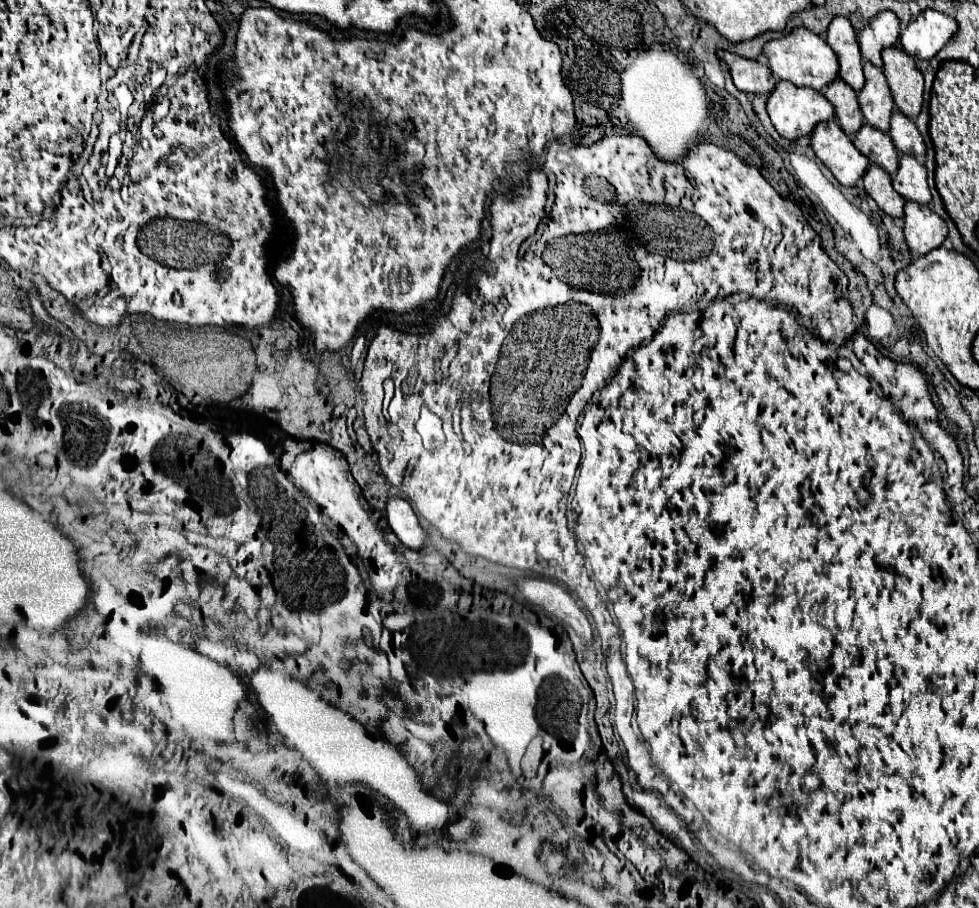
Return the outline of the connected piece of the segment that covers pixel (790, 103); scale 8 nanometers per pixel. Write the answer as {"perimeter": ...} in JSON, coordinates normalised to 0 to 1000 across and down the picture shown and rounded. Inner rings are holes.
{"perimeter":[[[796,88],[792,99],[785,104],[783,123],[785,123],[794,145],[804,154],[826,150],[837,134],[845,134],[853,128],[851,117],[847,115],[847,110],[839,101],[835,101],[830,97],[816,97],[808,90],[802,90],[802,88]]]}

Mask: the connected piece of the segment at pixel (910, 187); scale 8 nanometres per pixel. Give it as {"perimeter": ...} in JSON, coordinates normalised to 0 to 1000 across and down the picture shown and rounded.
{"perimeter":[[[920,172],[918,187],[912,194],[912,207],[924,218],[939,225],[951,222],[951,211],[947,205],[947,185],[933,172]]]}

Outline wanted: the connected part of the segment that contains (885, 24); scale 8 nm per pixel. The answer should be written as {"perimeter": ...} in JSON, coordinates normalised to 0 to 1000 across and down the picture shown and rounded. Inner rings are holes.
{"perimeter":[[[900,13],[877,35],[879,62],[892,73],[902,75],[900,57],[918,46],[918,35],[918,20],[912,13]]]}

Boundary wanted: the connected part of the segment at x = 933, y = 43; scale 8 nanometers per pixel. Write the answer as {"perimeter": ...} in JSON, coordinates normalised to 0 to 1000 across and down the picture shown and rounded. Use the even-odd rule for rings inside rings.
{"perimeter":[[[943,11],[922,35],[922,55],[939,66],[951,66],[978,35],[978,24],[957,11]]]}

